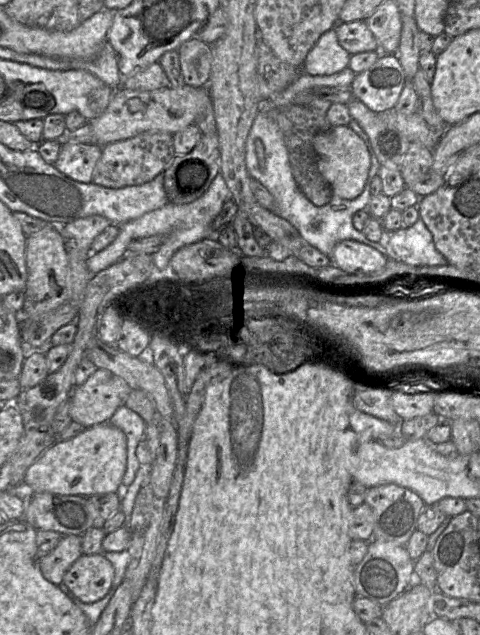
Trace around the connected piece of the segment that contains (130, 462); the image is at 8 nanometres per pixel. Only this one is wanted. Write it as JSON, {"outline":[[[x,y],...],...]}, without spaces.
{"outline":[[[122,405],[109,420],[109,424],[121,429],[127,438],[127,465],[121,484],[128,487],[141,466],[136,456],[136,449],[145,436],[146,422],[139,414]]]}

